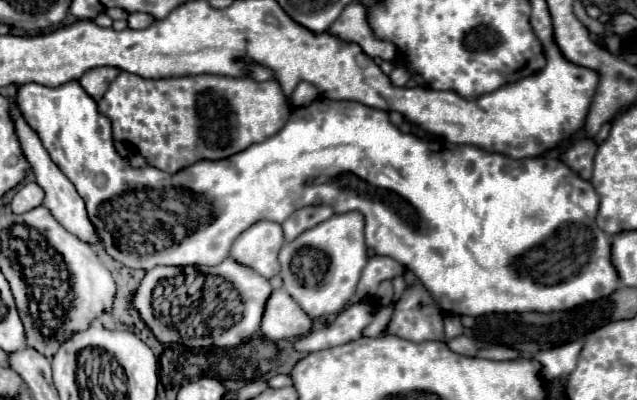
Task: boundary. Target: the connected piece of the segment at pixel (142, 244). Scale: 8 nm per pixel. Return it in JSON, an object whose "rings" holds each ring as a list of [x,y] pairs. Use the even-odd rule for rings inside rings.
{"rings":[[[69,81],[59,87],[45,87],[37,83],[27,83],[17,93],[17,105],[25,117],[25,121],[37,131],[41,137],[47,153],[51,155],[53,163],[67,175],[67,179],[75,185],[77,193],[85,201],[89,221],[97,229],[97,237],[115,261],[119,261],[127,269],[153,269],[155,265],[219,265],[225,257],[229,257],[231,243],[253,223],[267,219],[283,223],[293,211],[305,207],[305,205],[317,205],[317,203],[329,203],[337,213],[349,213],[359,211],[365,217],[365,243],[375,249],[375,253],[391,257],[399,263],[403,263],[409,271],[417,275],[421,285],[433,295],[437,305],[445,313],[453,315],[469,315],[469,317],[481,317],[489,313],[555,313],[565,309],[575,309],[599,299],[609,297],[619,289],[619,277],[617,269],[613,269],[611,257],[611,245],[609,235],[603,233],[595,225],[595,215],[599,207],[599,195],[595,193],[593,185],[585,179],[581,179],[573,169],[569,169],[561,159],[557,157],[533,157],[533,159],[511,159],[501,153],[485,153],[483,149],[477,149],[475,145],[453,145],[445,139],[437,141],[437,147],[433,149],[429,143],[421,141],[415,135],[401,133],[391,121],[387,111],[373,109],[367,105],[361,105],[357,101],[333,101],[327,97],[315,99],[307,107],[293,109],[287,125],[273,137],[269,137],[263,143],[251,145],[249,149],[235,153],[233,157],[221,159],[221,161],[197,161],[179,173],[165,173],[153,165],[133,167],[129,159],[121,157],[113,147],[113,133],[111,133],[111,121],[99,113],[97,103],[81,89],[77,81]],[[341,175],[345,175],[345,183],[333,183]]]}

